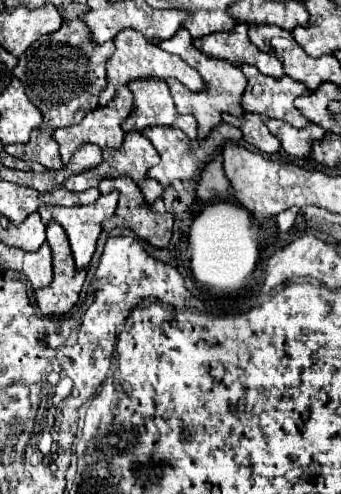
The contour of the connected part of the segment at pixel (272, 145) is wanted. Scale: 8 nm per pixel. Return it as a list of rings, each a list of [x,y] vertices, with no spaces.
[[[246,113],[240,121],[240,131],[244,133],[244,141],[260,149],[262,153],[274,155],[280,149],[280,141],[272,137],[272,133],[266,129],[264,121],[260,115]]]

